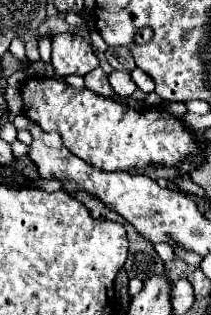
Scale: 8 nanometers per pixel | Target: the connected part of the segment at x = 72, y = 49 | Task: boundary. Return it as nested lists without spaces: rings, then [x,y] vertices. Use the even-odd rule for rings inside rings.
[[[67,32],[53,38],[51,64],[59,76],[85,76],[99,66],[99,60],[89,42],[85,42],[79,34]]]

